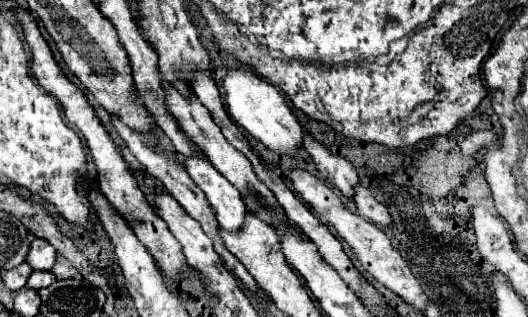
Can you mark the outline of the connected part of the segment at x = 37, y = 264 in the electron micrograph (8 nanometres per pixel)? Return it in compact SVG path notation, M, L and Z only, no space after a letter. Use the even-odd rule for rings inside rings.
M34 238L26 262L32 266L32 270L52 270L56 262L56 250L46 240Z

